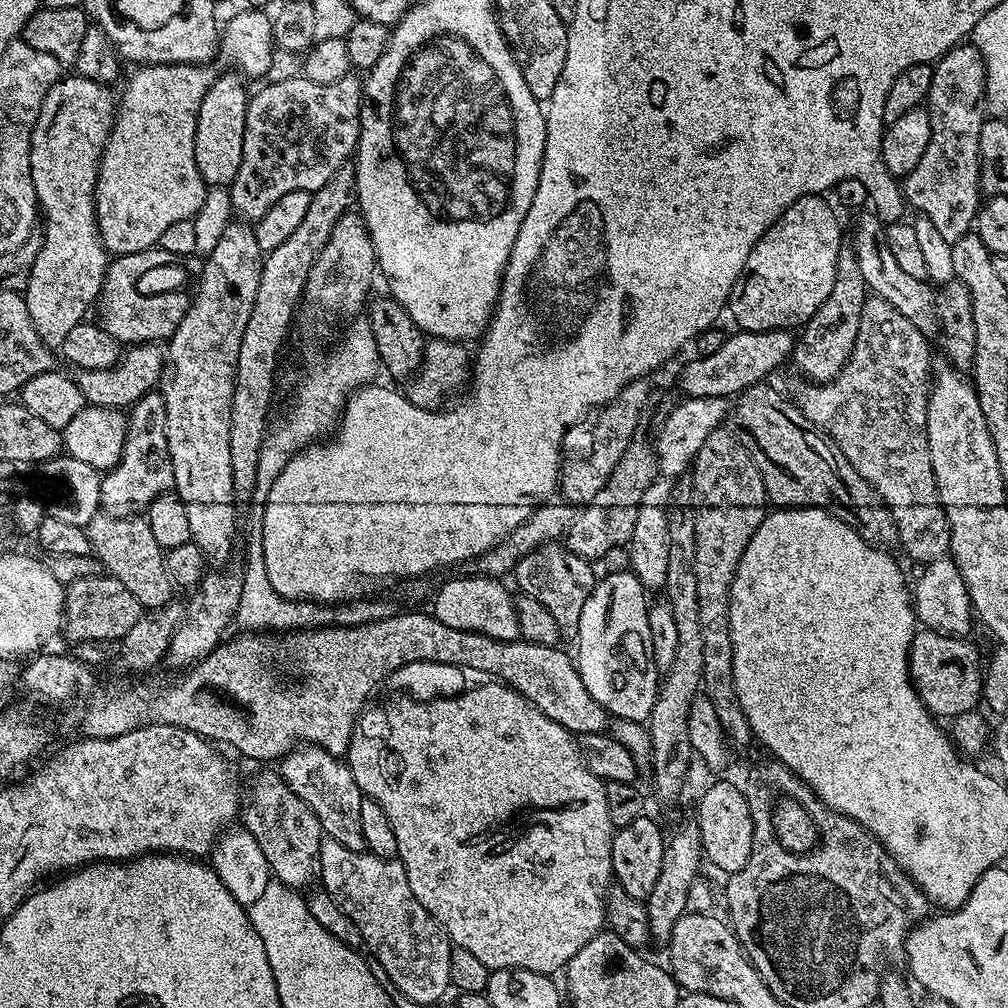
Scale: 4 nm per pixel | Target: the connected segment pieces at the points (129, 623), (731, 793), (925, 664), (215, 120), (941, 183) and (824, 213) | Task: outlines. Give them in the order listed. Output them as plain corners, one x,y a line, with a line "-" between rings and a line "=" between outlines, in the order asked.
105,573
91,576
90,578
80,578
76,582
65,587
65,602
64,602
64,634
70,638
71,643
78,641
100,641
114,640
120,641
126,633
130,632
131,627
138,622
138,619
143,615
144,607
138,602
138,598
134,597
120,579
109,576
=
720,780
712,784
700,796
700,809
694,816
694,822
700,831
700,847
703,855
723,874
742,870
750,859
754,822
750,818
750,806
746,806
743,787
739,783
731,784
=
920,630
913,635
908,651
908,670
920,693
920,700
937,718
955,718
971,712
979,705
984,691
982,656
960,634
945,634
931,630
=
217,75
206,98
202,98
202,106
198,110
194,162
198,166
198,174
202,174
205,185
208,186
232,185
234,174
238,174
238,166
242,166
242,138
246,130
250,92
249,89
244,89
245,81
239,75
236,76
=
971,42
957,44
936,61
926,101
930,114
930,143
918,166
902,180
905,201
911,207
913,204
919,215
930,218
938,234
950,242
973,231
982,203
978,138
986,119
987,81
982,54
=
823,195
804,196
794,202
752,247
750,258
746,258
746,266
742,266
740,277
734,282
726,305
727,311
732,311
736,319
737,329
746,332
769,332
775,328
796,330
812,317
822,302
826,302
826,294
830,294
830,286
834,286
834,270
842,241
837,209
831,203
828,205
824,199

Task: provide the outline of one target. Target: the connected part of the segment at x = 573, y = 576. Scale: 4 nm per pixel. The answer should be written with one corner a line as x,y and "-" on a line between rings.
549,542
539,544
534,551
520,557
516,561
514,577
516,576
516,584
523,595
538,598
538,602
542,602
546,610
550,610
561,633
572,634
580,621
582,606
598,579
597,573
592,573
588,564
591,563
585,557
574,554
563,543

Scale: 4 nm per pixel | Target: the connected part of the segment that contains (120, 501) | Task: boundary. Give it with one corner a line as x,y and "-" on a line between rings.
153,390
130,409
122,458
103,473
100,482
100,506
113,516
140,514
150,502
154,502
154,498
173,491
175,487
174,462
170,458
170,442
166,438
166,402
159,390

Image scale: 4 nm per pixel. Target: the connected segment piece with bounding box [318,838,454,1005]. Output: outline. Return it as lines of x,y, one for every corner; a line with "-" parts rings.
324,838
321,839
320,842
320,871
318,873
318,880
319,883
324,883
321,884
323,891
329,892
334,898
334,902
338,906
342,906
342,910
346,910
346,914
350,914
350,918
354,918
354,926
358,926
358,930
362,934
366,948
369,948
369,950
372,951
373,957
371,956
371,959
375,961
378,968
378,963
380,963
381,969
379,968
379,971
383,973
386,980
386,975
388,975
389,981
387,980
387,983
391,985
391,987
397,988
406,996
406,998
413,999
414,1002
435,1005
438,1000
443,998
444,991
449,991
452,982
452,979
450,978
450,954
452,953
454,945
452,941
448,939
448,935
444,932
443,928
441,928
439,922
437,922
436,919
422,906
422,902
418,902
418,898
414,898
414,890
410,890
410,882
406,882
406,870
398,858
383,860
381,856
373,856
372,853
367,850
355,852
346,846
342,846
338,842

